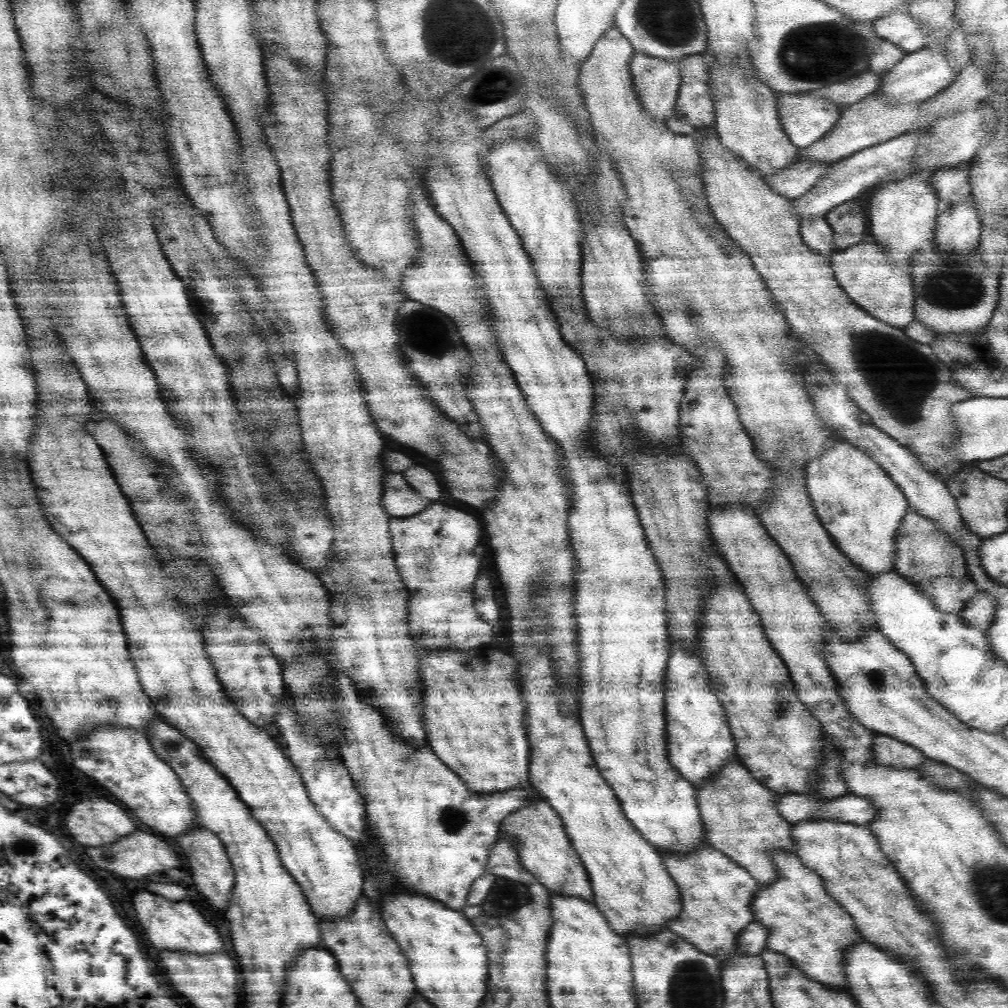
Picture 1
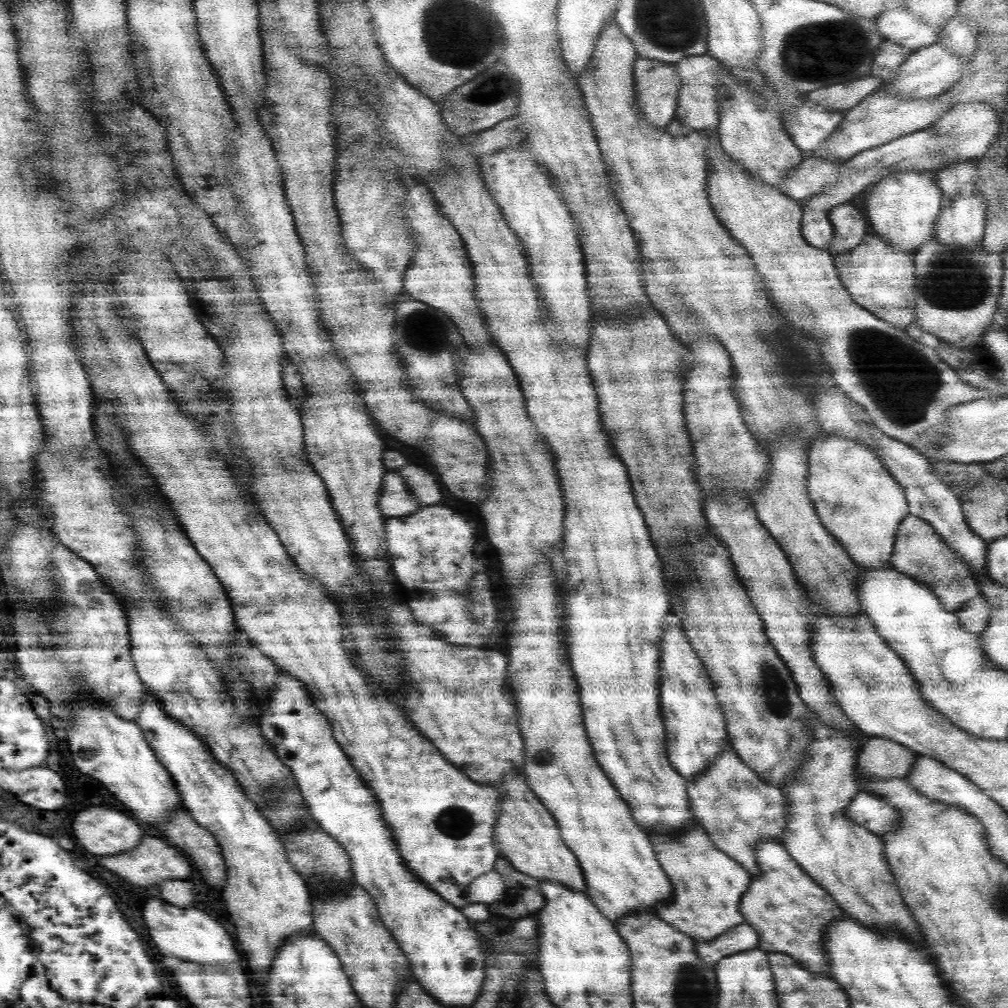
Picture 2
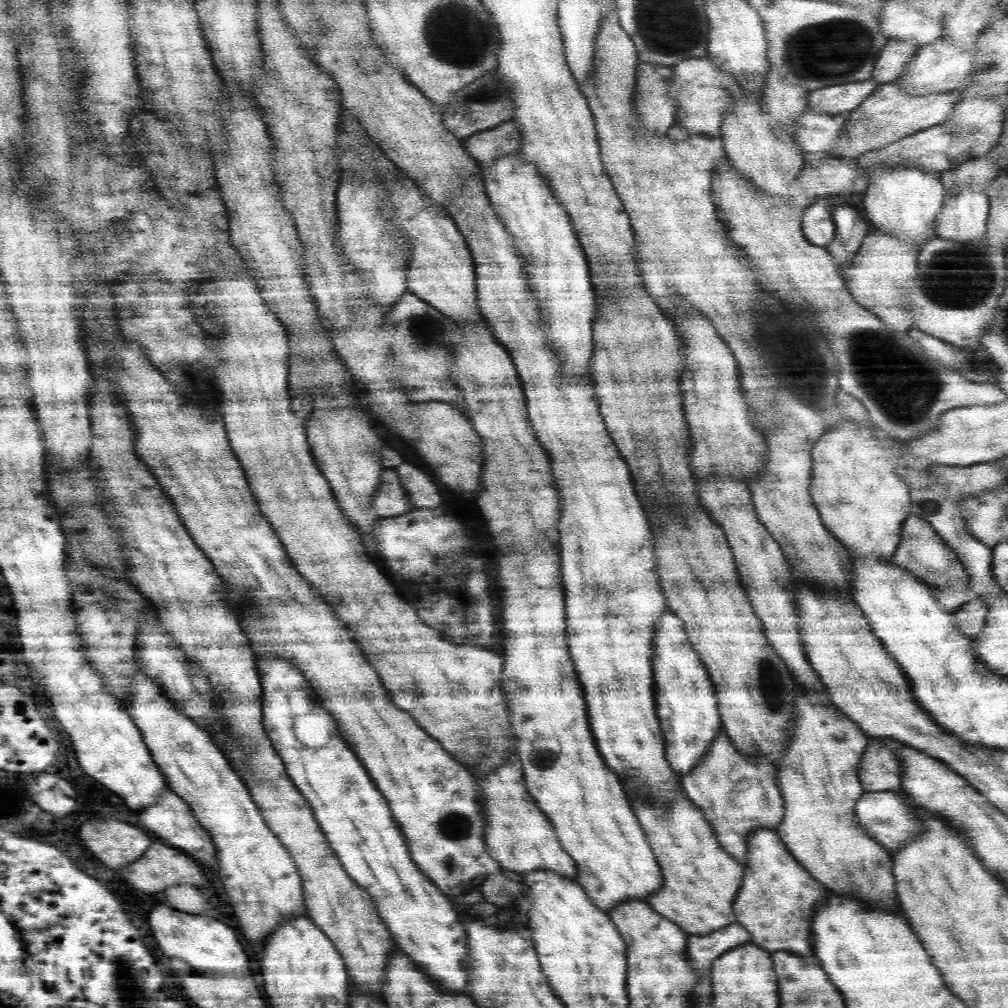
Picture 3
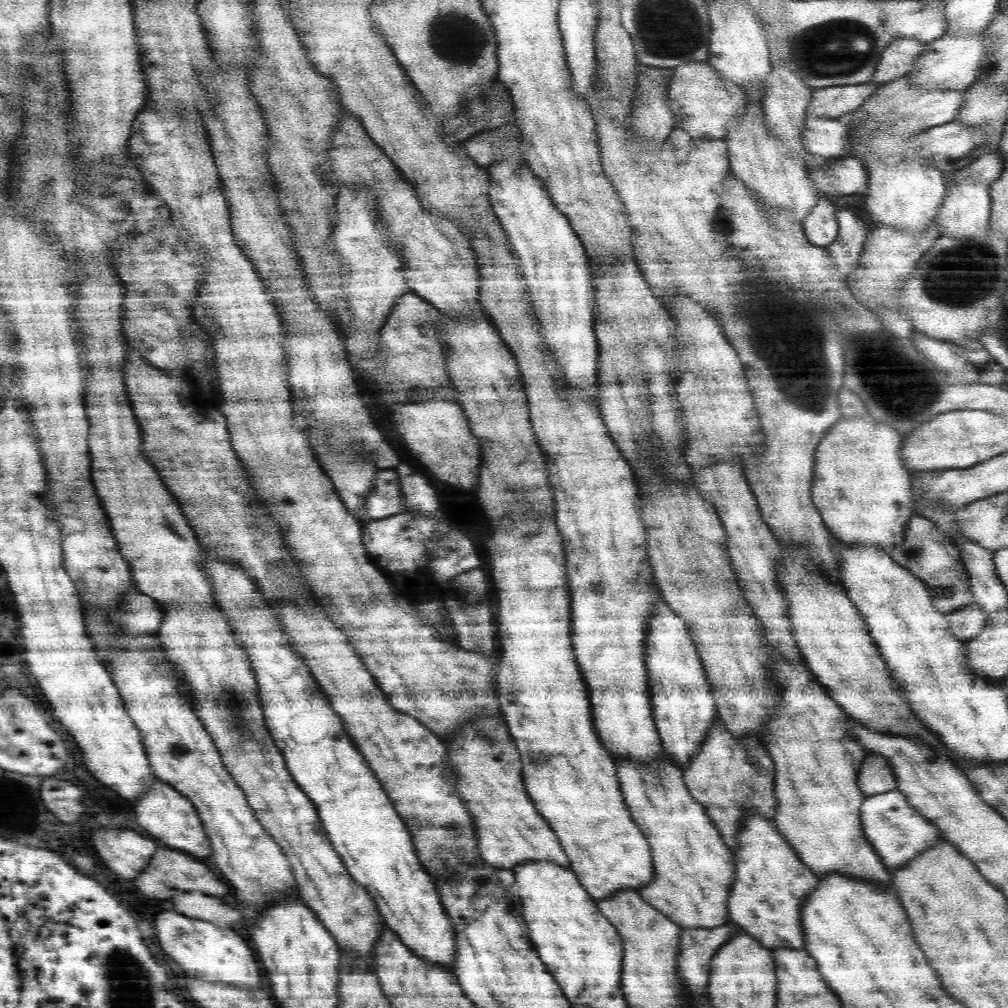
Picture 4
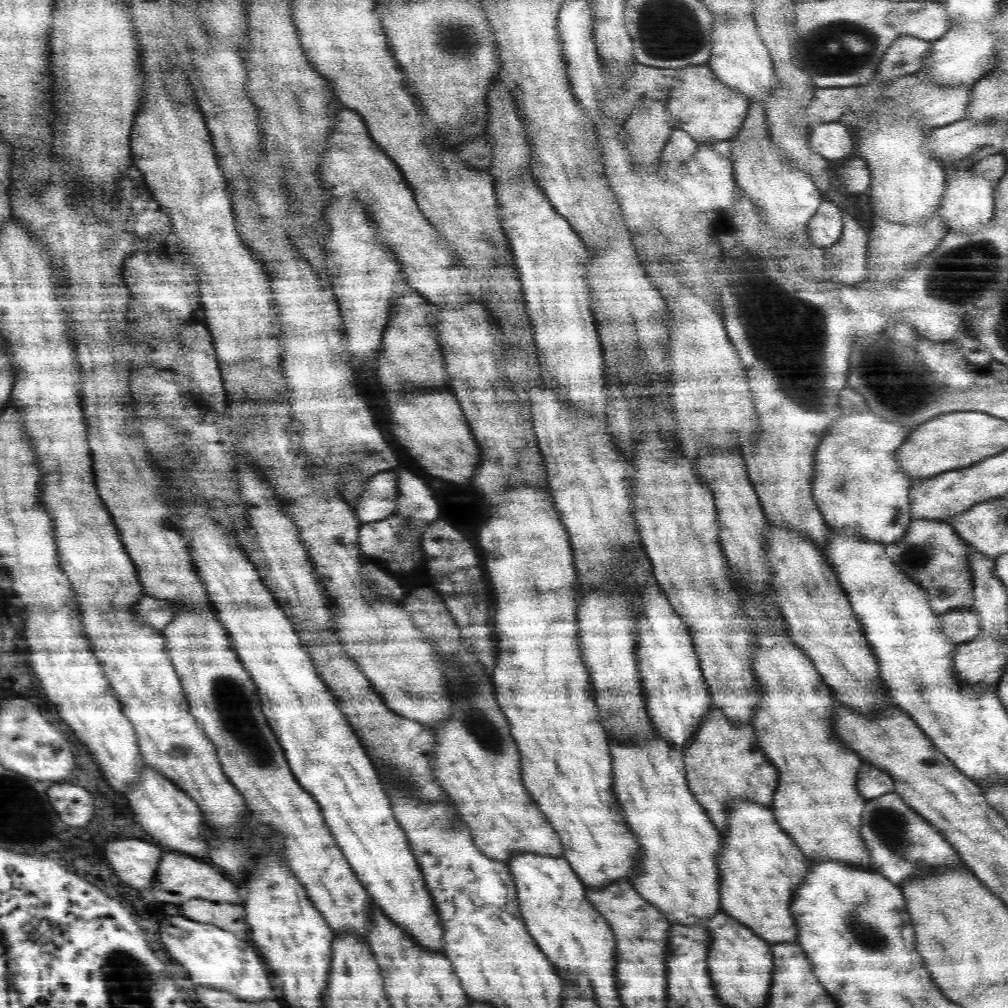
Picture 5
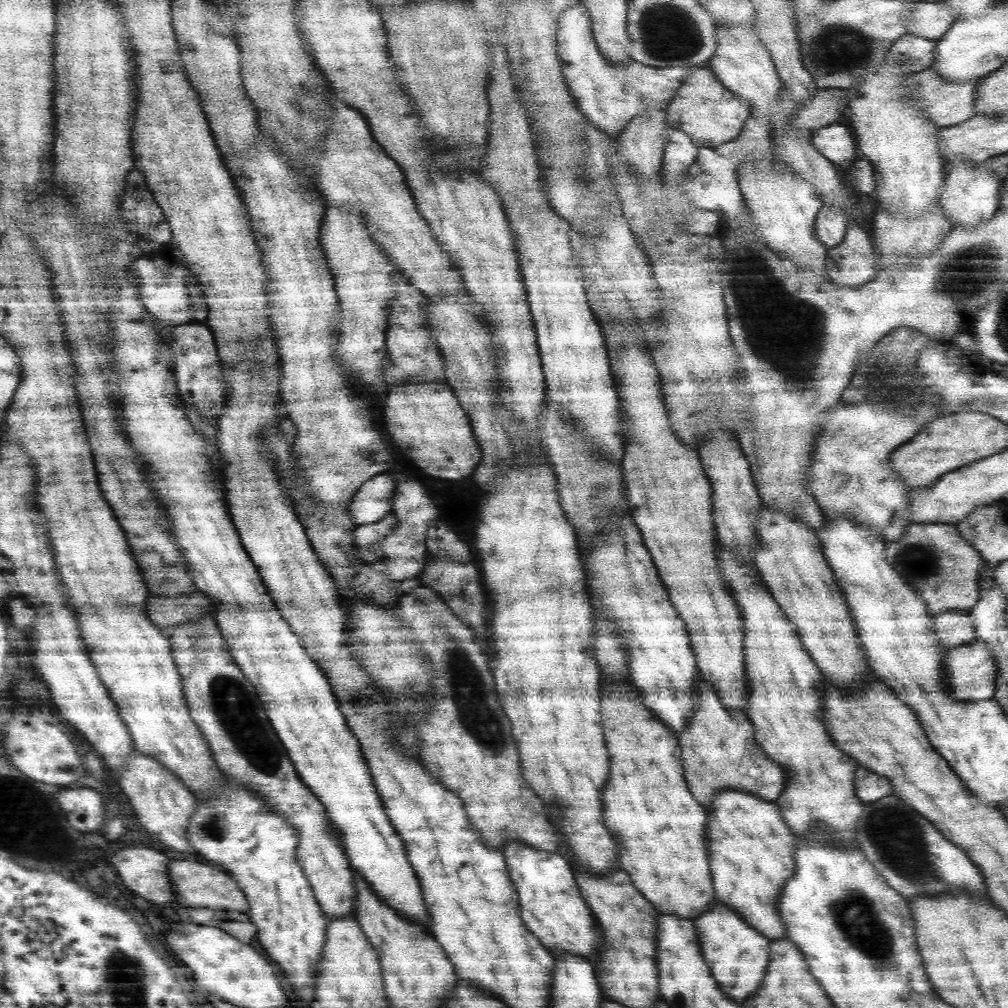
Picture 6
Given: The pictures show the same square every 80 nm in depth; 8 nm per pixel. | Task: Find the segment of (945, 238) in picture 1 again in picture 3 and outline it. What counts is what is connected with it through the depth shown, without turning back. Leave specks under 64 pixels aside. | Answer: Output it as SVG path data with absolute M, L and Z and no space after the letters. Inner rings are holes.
M962 190L945 199L935 220L935 235L950 241L982 239L986 234L988 195Z

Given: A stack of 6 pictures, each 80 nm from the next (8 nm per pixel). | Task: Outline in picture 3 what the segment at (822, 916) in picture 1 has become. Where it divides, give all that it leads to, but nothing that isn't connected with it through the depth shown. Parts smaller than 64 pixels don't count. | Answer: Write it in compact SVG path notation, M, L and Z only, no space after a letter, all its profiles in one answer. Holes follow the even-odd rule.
M762 830L762 834L754 834L754 842L750 842L749 847L750 862L744 866L744 882L734 901L738 922L750 930L752 944L765 951L815 958L812 927L816 912L826 906L826 902L829 904L830 891L788 852L778 833Z

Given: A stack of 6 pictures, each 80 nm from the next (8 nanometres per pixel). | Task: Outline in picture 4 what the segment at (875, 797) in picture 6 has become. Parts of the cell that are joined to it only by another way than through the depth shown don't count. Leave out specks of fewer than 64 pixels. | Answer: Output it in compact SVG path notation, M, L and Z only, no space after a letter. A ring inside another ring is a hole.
M867 754L861 764L857 782L866 797L897 789L897 776L888 758L882 754Z

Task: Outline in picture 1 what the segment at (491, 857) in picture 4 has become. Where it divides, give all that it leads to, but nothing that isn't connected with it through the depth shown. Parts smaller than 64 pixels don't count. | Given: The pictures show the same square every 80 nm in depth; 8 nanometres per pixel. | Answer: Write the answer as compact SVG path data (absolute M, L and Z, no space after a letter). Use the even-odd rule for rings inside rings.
M534 801L532 806L512 812L505 822L506 826L510 826L510 830L514 830L514 834L522 834L522 842L526 842L526 846L522 846L522 850L526 850L526 871L534 874L535 879L550 892L560 893L564 897L578 897L587 904L594 904L589 873L581 861L581 856L574 850L571 839L566 833L565 822L558 812L554 811L546 801Z

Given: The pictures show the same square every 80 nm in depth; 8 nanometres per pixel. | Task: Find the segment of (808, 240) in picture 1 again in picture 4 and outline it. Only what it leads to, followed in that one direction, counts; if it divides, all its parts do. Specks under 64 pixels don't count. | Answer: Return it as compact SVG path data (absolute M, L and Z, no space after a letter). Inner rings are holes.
M821 196L810 214L804 218L803 231L813 245L826 248L836 240L839 230L837 212L836 206Z

